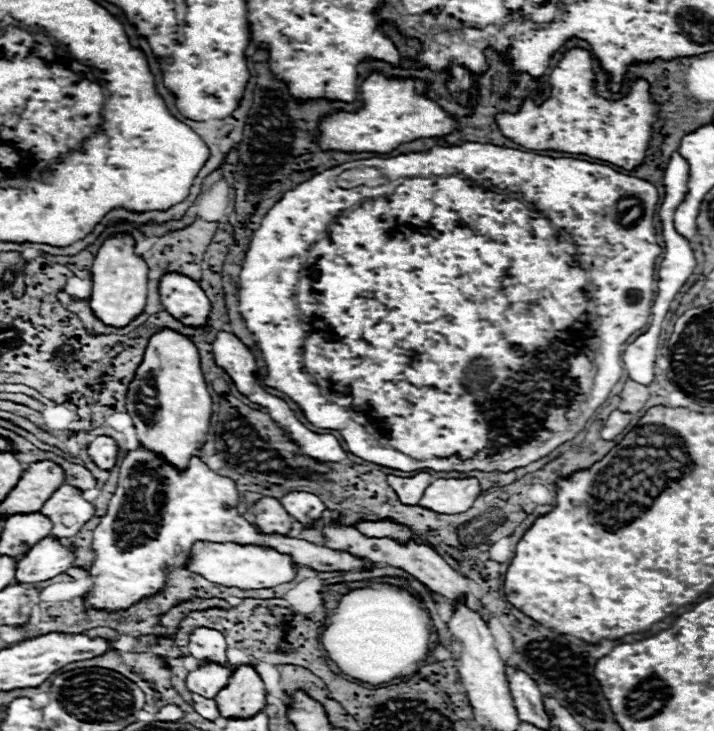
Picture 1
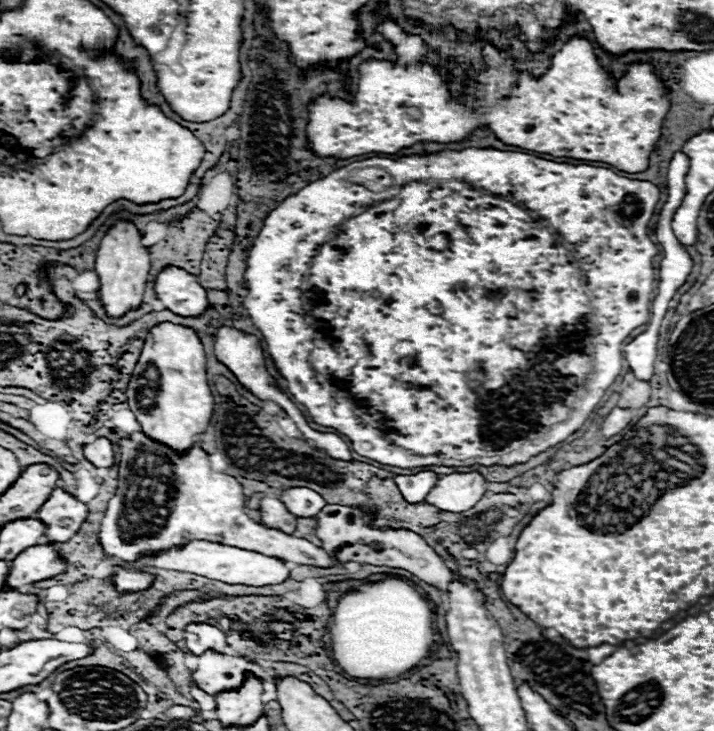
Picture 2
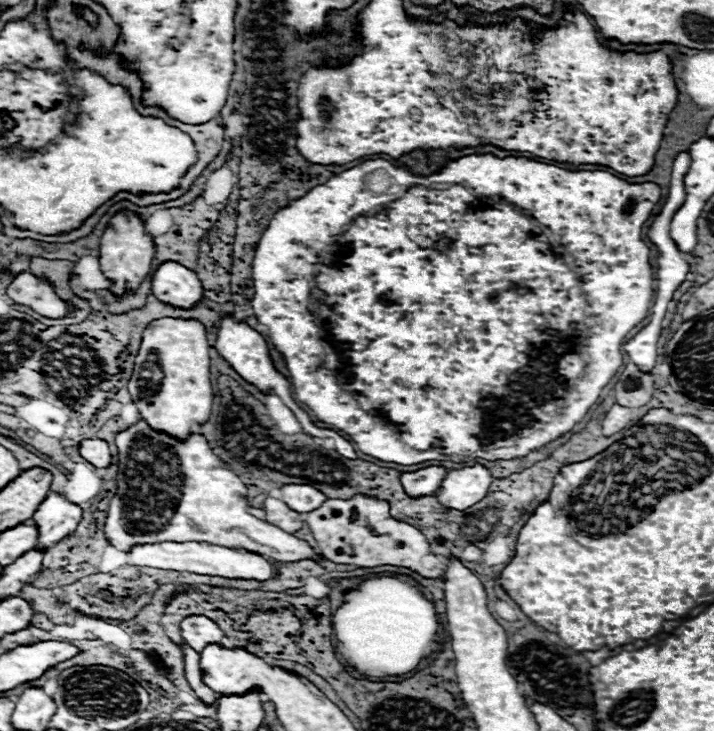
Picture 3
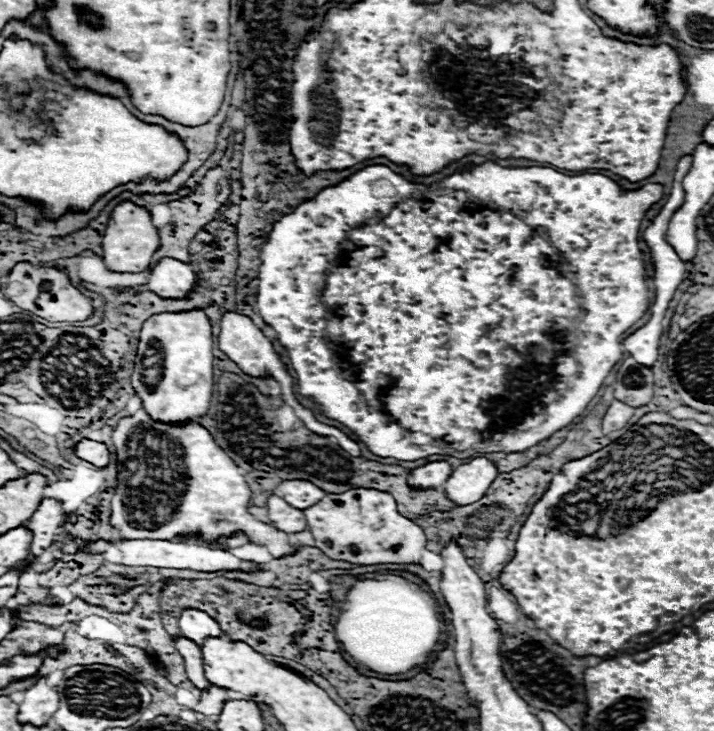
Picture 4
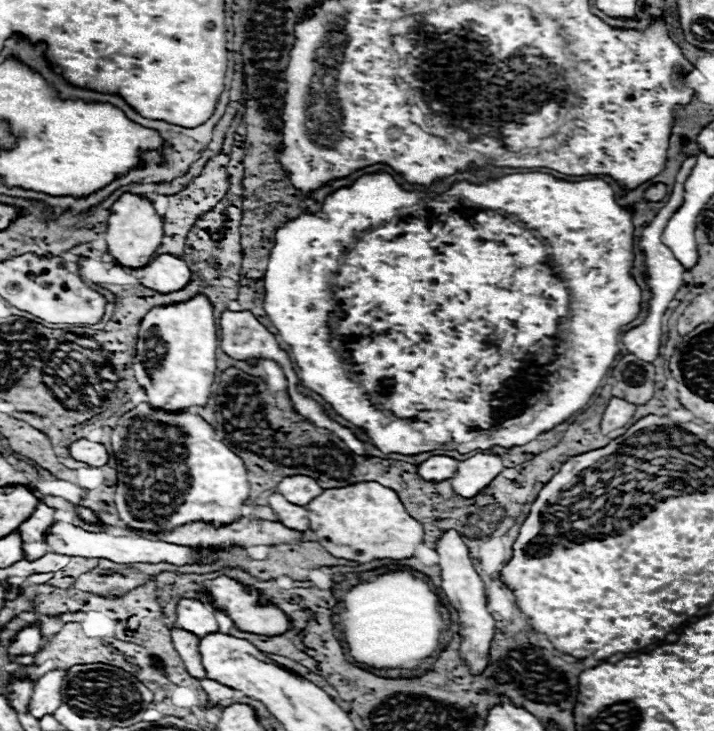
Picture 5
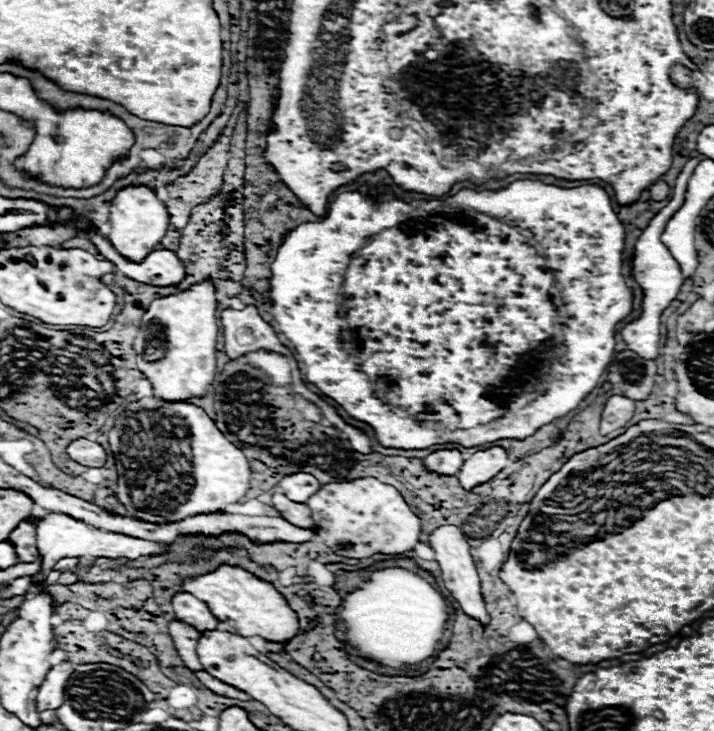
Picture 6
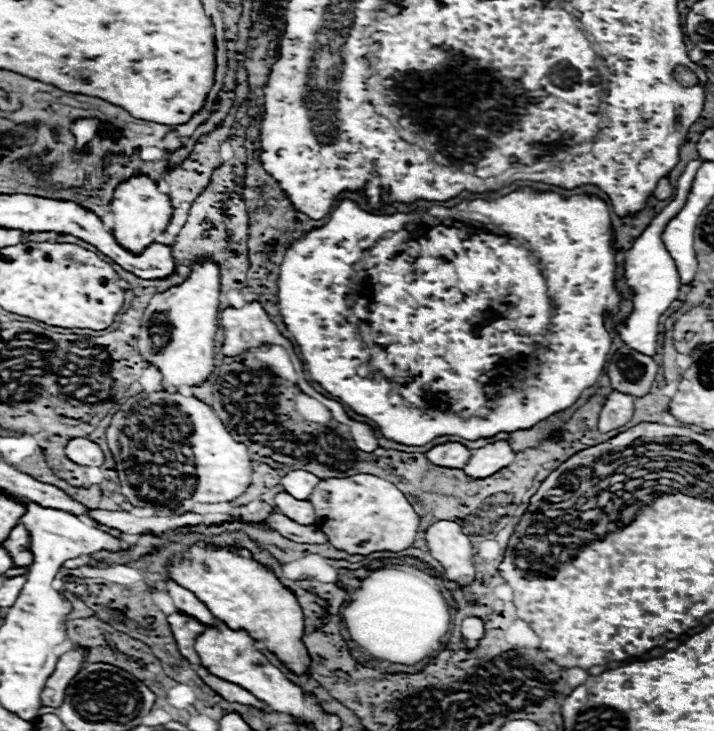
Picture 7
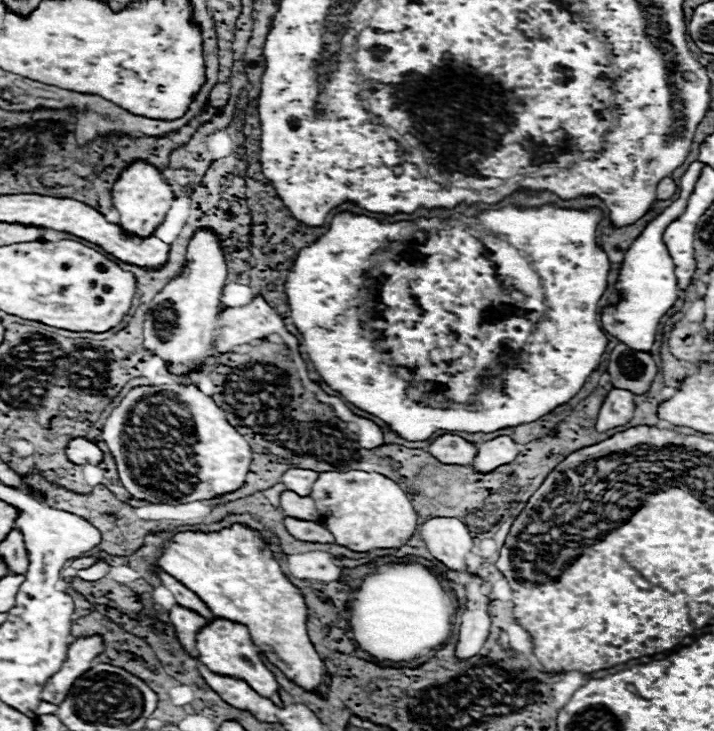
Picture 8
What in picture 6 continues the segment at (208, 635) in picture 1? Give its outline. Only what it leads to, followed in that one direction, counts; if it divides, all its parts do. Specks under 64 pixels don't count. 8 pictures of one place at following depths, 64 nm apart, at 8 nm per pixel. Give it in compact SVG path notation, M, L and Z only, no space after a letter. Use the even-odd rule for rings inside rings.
M180 592L172 600L176 618L180 622L188 622L190 626L196 626L196 630L216 630L218 628L218 618L208 610L206 602L198 600L196 596L188 592Z

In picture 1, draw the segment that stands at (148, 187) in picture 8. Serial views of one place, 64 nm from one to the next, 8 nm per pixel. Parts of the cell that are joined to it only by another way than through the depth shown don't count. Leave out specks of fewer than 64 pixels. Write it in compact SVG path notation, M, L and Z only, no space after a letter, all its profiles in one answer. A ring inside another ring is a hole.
M116 234L108 238L100 250L98 256L94 258L94 264L90 268L92 274L92 294L90 294L90 310L92 314L102 320L104 326L114 326L114 328L124 328L136 318L136 314L142 314L146 306L146 284L148 284L148 266L140 256L134 256L134 240L130 234Z

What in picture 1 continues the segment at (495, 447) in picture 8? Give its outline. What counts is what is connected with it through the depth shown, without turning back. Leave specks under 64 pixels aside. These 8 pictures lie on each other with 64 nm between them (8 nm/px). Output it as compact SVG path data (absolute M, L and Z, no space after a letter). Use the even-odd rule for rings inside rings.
M438 478L428 486L428 490L424 490L418 506L426 506L428 510L436 510L438 514L462 514L474 504L478 494L480 488L476 478Z

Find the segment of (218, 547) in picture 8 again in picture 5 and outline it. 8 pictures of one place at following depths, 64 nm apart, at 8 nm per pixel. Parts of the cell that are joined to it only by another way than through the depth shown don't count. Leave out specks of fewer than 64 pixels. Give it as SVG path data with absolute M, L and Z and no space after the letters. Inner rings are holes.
M216 578L206 582L206 588L214 598L214 606L226 610L234 624L244 632L274 636L288 628L288 622L278 608L256 606L256 592L244 592L236 580Z

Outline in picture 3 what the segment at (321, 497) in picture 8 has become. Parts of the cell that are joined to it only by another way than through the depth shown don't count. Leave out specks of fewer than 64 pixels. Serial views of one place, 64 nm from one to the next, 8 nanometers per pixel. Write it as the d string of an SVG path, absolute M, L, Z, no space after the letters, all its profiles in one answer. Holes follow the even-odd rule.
M354 496L352 500L326 500L318 510L306 514L306 522L318 542L318 552L336 564L356 566L400 566L418 572L424 578L444 580L446 570L426 568L424 556L432 554L424 534L406 522L398 522L388 514L388 502Z

